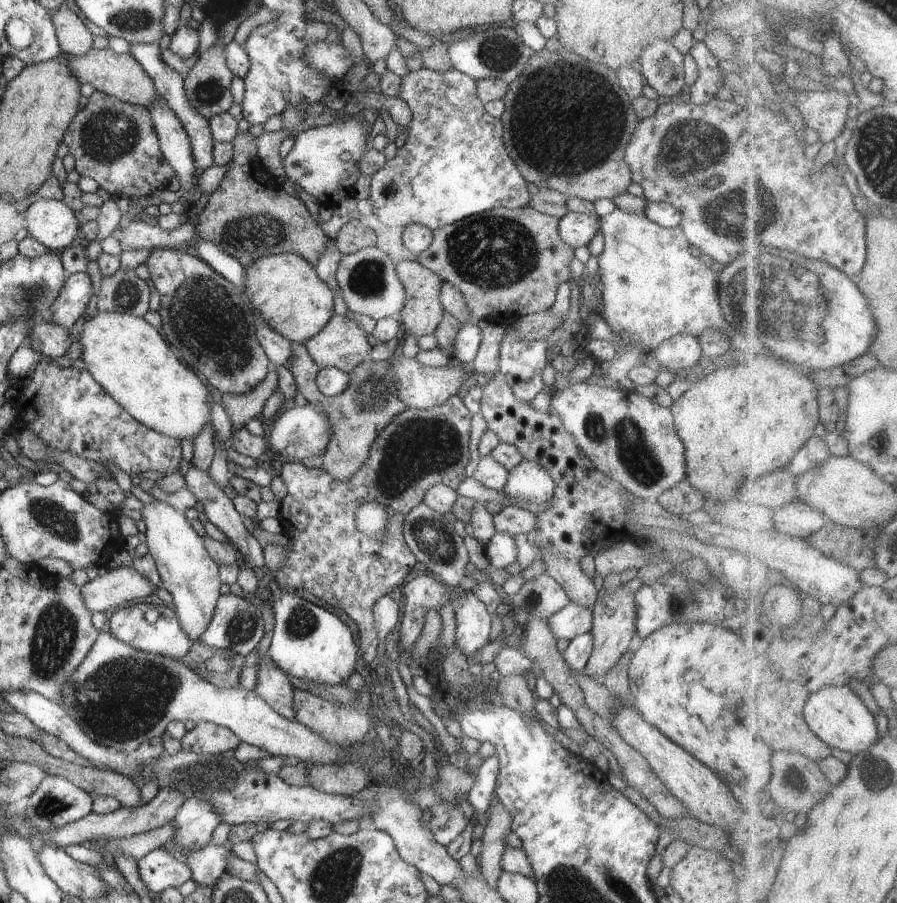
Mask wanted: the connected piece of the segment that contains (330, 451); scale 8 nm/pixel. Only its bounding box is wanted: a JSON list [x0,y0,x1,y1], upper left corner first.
[290,342,406,481]

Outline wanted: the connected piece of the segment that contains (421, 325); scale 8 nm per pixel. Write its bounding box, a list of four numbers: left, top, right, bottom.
[396,260,444,339]

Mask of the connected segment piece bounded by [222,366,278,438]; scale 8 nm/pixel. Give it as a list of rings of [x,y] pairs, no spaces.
[[[271,366],[264,380],[256,388],[252,388],[248,394],[242,394],[242,396],[222,394],[222,406],[231,421],[230,438],[234,438],[234,434],[245,427],[252,418],[261,418],[266,400],[277,390],[278,374],[274,367]]]

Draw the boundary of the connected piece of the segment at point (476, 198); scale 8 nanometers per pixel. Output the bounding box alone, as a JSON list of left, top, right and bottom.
[370,66,532,231]

